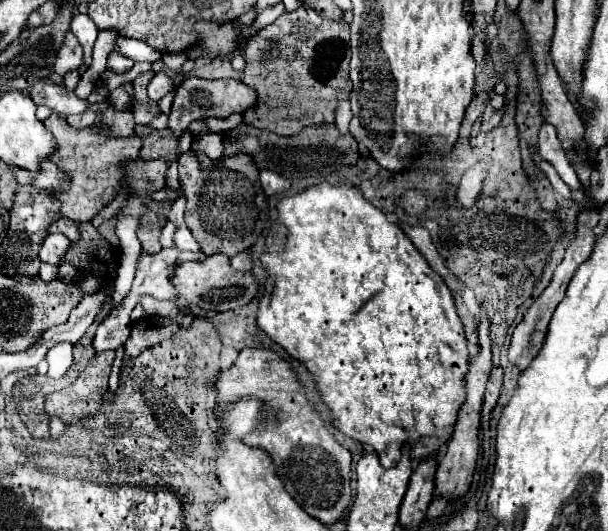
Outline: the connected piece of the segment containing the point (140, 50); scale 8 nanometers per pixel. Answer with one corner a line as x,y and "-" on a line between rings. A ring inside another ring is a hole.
119,37
115,41
115,45
113,45
113,51
119,51
121,55
125,55
125,57
129,57
133,61
149,61
149,63
153,63
153,61
161,59
161,53
149,49
141,41
133,41
133,39
127,39
127,37
125,39

